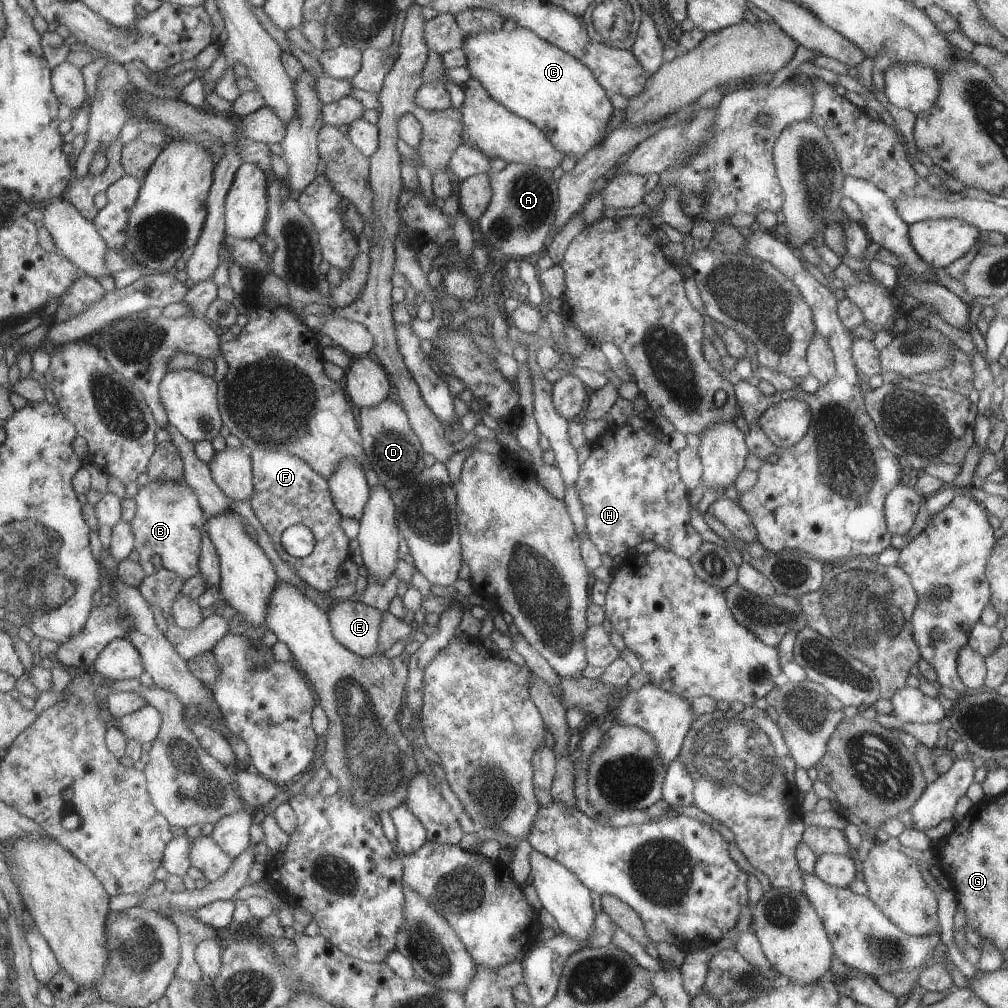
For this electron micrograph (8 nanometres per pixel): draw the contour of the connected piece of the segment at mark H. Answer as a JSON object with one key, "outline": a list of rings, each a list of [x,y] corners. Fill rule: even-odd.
{"outline":[[[628,423],[611,426],[590,443],[591,452],[582,464],[576,491],[585,514],[586,536],[602,555],[623,555],[643,541],[651,541],[662,550],[689,559],[701,547],[702,539],[690,524],[691,506],[687,501],[688,491],[678,474],[677,454],[669,444],[655,440],[646,430],[633,430]]]}

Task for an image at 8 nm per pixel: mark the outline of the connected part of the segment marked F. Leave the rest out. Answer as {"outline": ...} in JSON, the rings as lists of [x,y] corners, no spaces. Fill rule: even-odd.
{"outline":[[[257,449],[251,451],[250,456],[254,462],[254,482],[256,485],[256,494],[250,504],[259,522],[261,522],[267,534],[269,534],[278,555],[309,586],[314,587],[321,593],[333,590],[333,588],[339,585],[338,573],[342,565],[346,563],[347,558],[349,558],[351,540],[345,534],[345,530],[341,528],[341,520],[344,517],[339,512],[338,506],[335,505],[334,497],[330,490],[330,481],[325,476],[322,476],[321,473],[317,473],[302,457],[296,456],[293,453]],[[294,525],[307,526],[315,534],[315,551],[306,558],[293,557],[287,552],[281,541],[285,530]]]}

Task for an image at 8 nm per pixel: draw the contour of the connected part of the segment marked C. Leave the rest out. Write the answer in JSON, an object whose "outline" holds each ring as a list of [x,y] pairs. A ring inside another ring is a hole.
{"outline":[[[522,27],[511,32],[501,30],[472,35],[466,38],[462,48],[469,62],[463,75],[479,79],[491,97],[542,129],[563,156],[573,154],[579,162],[604,140],[605,130],[613,114],[609,94],[598,84],[590,69],[575,56]]]}

